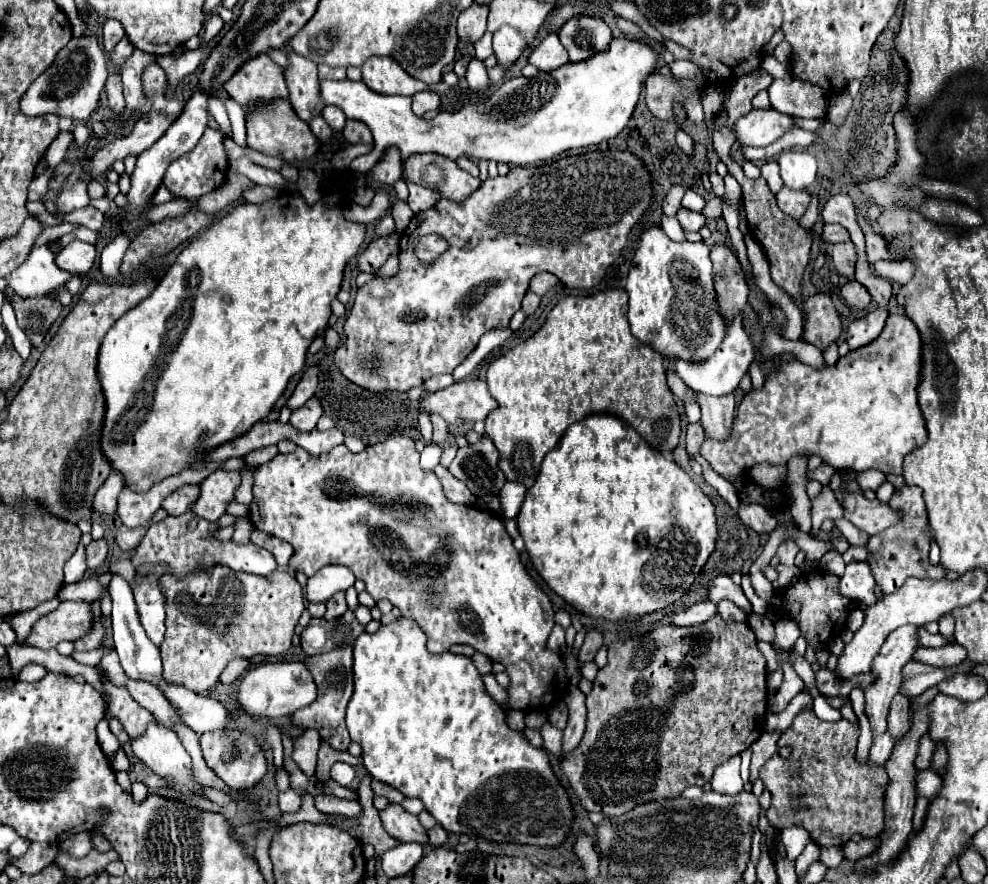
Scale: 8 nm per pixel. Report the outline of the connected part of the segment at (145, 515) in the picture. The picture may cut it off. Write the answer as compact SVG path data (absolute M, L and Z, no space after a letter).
M208 462L202 470L184 470L178 476L170 476L160 484L154 484L148 492L132 492L130 488L122 488L118 496L118 518L124 526L150 526L152 514L162 506L162 500L170 496L176 488L184 484L200 484L208 474L222 468L222 462Z

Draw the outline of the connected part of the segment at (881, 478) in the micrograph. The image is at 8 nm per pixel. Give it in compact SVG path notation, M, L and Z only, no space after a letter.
M866 470L866 472L858 472L856 474L856 482L858 482L862 490L876 490L882 482L886 482L886 476L878 470Z

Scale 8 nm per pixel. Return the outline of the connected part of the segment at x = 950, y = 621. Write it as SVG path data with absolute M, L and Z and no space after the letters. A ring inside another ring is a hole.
M944 614L938 620L938 624L940 624L940 634L946 638L946 642L952 642L952 639L954 639L954 618L950 618L950 616Z

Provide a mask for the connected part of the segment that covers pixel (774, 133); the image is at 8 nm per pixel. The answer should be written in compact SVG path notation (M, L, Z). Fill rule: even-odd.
M752 110L748 116L740 118L734 126L738 142L742 146L768 146L782 138L796 122L788 114L780 114L778 110Z

